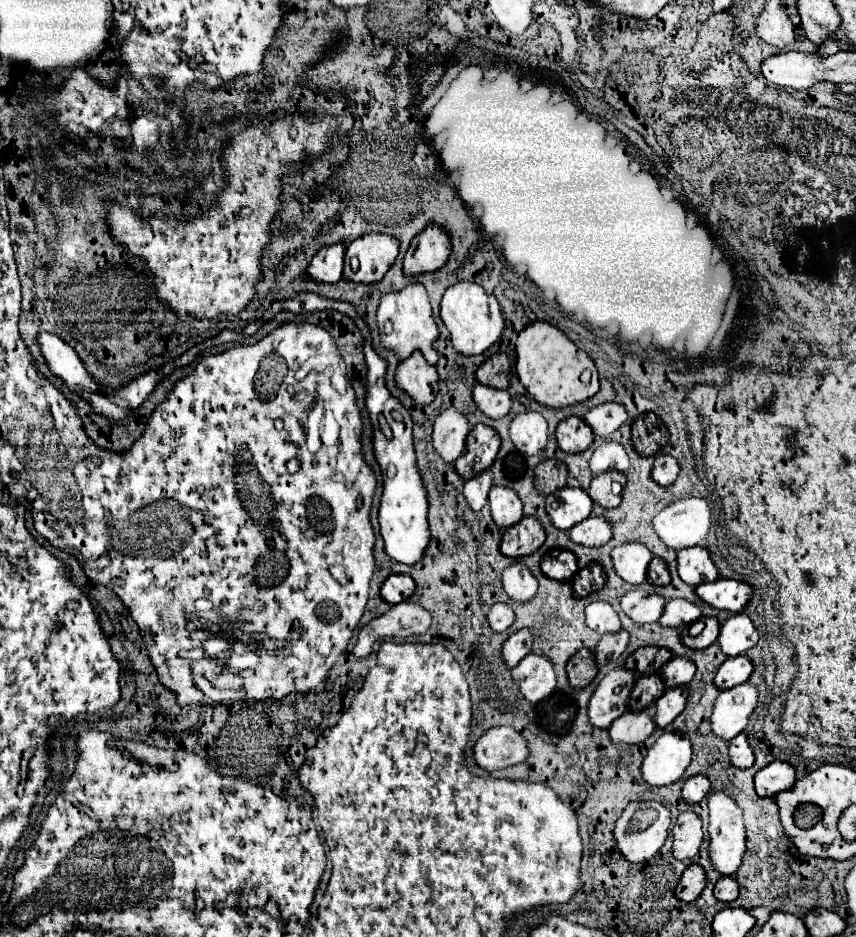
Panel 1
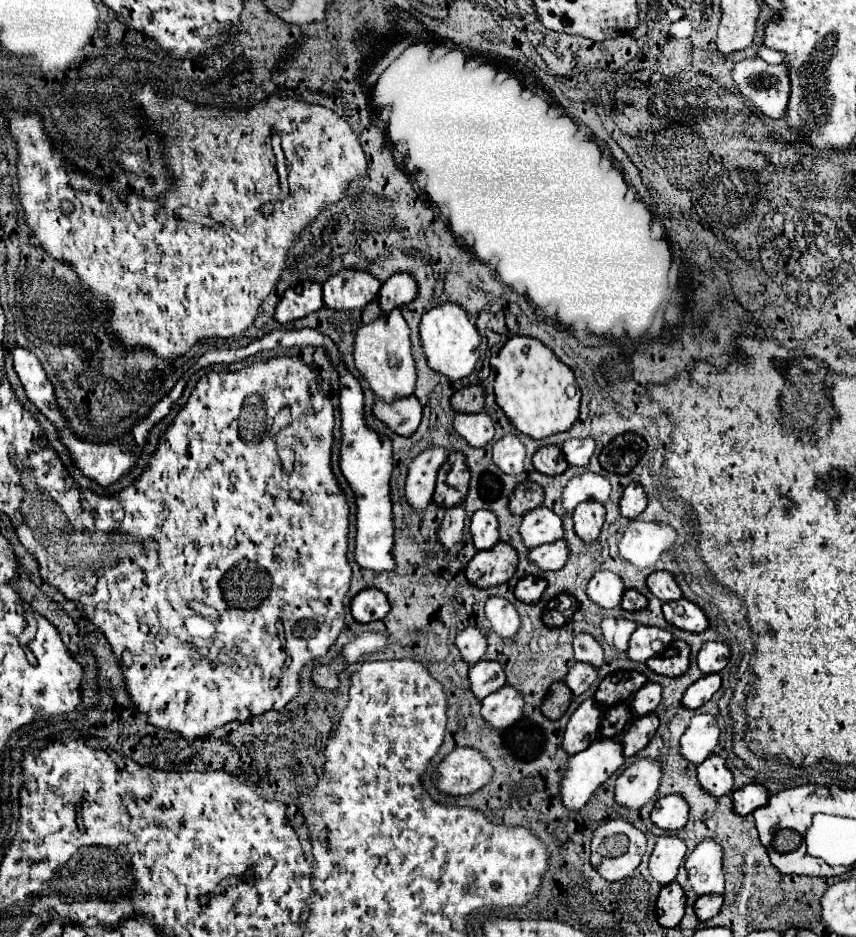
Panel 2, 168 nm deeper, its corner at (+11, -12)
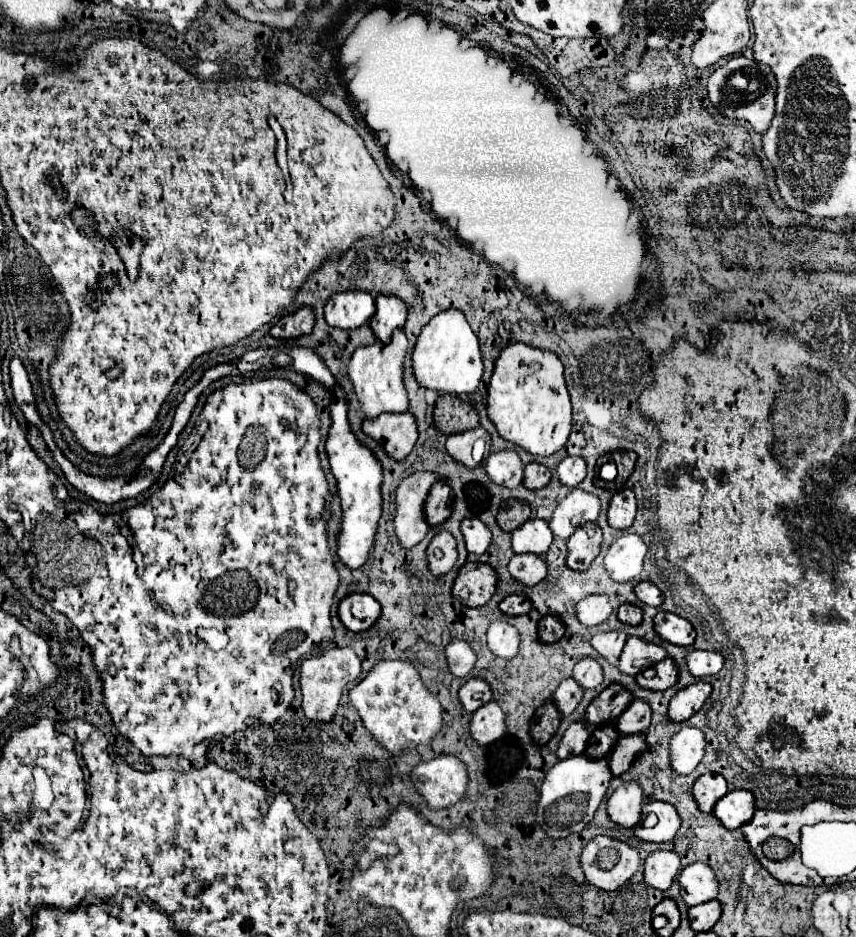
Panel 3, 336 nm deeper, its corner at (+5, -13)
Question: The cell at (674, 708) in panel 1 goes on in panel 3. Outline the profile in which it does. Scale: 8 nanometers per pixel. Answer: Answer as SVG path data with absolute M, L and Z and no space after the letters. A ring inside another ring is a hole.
M644 733L622 735L618 739L618 745L614 747L614 753L610 755L610 769L614 769L614 777L622 775L634 763L634 759L642 753L644 745L646 745Z

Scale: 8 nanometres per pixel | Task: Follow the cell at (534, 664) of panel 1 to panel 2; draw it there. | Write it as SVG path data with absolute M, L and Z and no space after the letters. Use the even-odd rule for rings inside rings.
M502 686L498 692L482 700L480 714L484 716L486 724L492 724L492 728L504 730L522 716L522 710L524 698L520 696L520 692L512 686Z

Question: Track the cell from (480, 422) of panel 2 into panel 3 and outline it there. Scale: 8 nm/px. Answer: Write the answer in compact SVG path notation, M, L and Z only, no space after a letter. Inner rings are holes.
M482 427L448 435L448 439L446 439L446 451L448 451L456 461L460 461L462 465L474 467L476 463L474 463L474 459L472 459L472 445L474 445L478 439L484 439L484 441L486 441L486 453L484 453L484 457L488 457L488 455L490 455L492 437L490 437L490 433L488 433L486 429L482 429Z

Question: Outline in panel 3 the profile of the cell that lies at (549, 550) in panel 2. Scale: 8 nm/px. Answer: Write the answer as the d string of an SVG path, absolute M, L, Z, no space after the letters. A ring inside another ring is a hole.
M526 553L526 555L514 555L508 569L516 581L524 585L536 585L546 577L548 563L540 555Z

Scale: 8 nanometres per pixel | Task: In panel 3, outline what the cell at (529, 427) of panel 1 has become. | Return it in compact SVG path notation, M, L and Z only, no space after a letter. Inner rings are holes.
M514 449L490 453L490 457L484 461L484 465L486 465L486 471L490 473L492 481L498 481L498 485L518 487L524 479L524 463Z

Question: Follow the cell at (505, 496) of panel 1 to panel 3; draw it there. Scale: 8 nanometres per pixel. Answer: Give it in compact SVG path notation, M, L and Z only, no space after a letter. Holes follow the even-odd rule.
M470 517L470 519L462 521L462 533L464 533L464 539L466 539L466 549L470 553L482 555L482 553L486 553L486 549L492 543L490 529L478 517Z

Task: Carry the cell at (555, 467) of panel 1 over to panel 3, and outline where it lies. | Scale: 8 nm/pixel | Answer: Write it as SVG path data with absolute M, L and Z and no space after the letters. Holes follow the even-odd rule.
M506 499L498 513L498 525L504 531L518 529L526 519L530 519L532 507L522 499Z

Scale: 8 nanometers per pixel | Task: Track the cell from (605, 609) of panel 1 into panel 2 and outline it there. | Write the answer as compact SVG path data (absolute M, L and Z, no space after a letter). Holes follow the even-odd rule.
M580 634L574 638L574 658L578 662L586 662L594 668L600 668L604 662L604 650L590 634Z

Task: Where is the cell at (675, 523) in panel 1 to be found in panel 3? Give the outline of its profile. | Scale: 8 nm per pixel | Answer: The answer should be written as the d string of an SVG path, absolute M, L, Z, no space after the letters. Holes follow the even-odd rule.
M626 533L618 541L614 541L608 549L608 555L604 557L604 565L614 577L614 581L630 581L638 579L638 575L644 569L648 547L636 533Z

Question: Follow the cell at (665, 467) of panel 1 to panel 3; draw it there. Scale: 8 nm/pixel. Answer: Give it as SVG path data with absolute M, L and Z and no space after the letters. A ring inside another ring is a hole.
M630 487L616 491L608 509L608 523L616 529L628 529L636 517L636 495Z

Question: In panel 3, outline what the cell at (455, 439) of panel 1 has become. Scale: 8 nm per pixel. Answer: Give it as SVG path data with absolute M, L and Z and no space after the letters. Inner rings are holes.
M418 471L412 473L410 477L406 477L398 489L396 489L396 517L394 517L394 525L396 525L396 533L398 539L402 541L402 547L412 547L416 543L420 543L430 525L426 519L426 497L432 489L432 485L438 481L438 473L434 471Z

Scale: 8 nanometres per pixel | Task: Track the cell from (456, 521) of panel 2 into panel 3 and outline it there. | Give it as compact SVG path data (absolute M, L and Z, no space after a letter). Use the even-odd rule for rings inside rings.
M450 531L436 533L434 539L428 545L428 567L434 575L444 575L448 573L456 559L458 559L458 549L456 549L456 539Z

